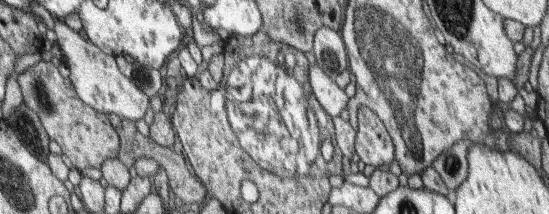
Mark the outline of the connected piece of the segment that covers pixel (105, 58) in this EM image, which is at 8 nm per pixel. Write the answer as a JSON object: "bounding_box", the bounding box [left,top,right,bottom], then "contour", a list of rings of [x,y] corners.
{"bounding_box":[55,22,150,121],"contour":[[[56,22],[55,30],[57,43],[63,52],[63,61],[68,64],[70,70],[69,80],[77,92],[77,96],[97,112],[105,115],[117,115],[121,120],[138,121],[144,119],[144,115],[150,106],[150,99],[138,86],[120,72],[114,56],[104,53],[97,45],[74,32],[66,23]]]}

